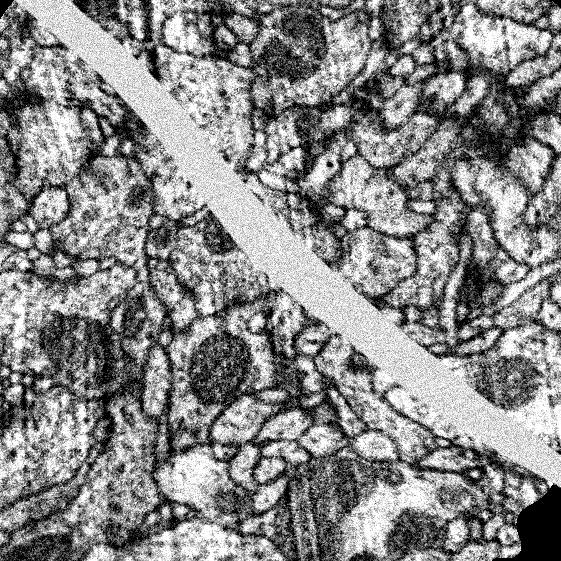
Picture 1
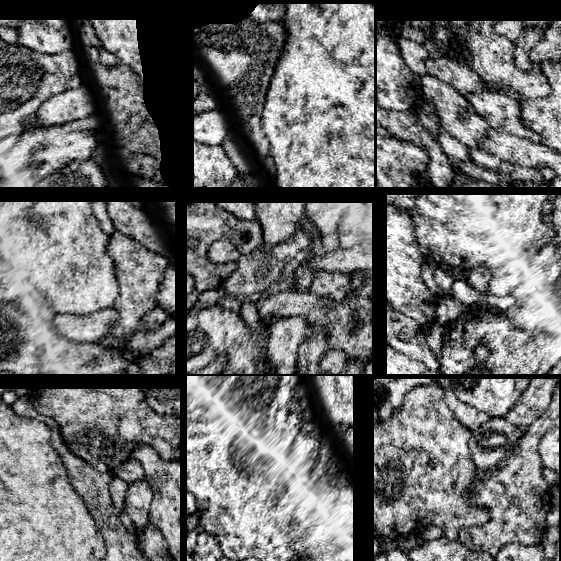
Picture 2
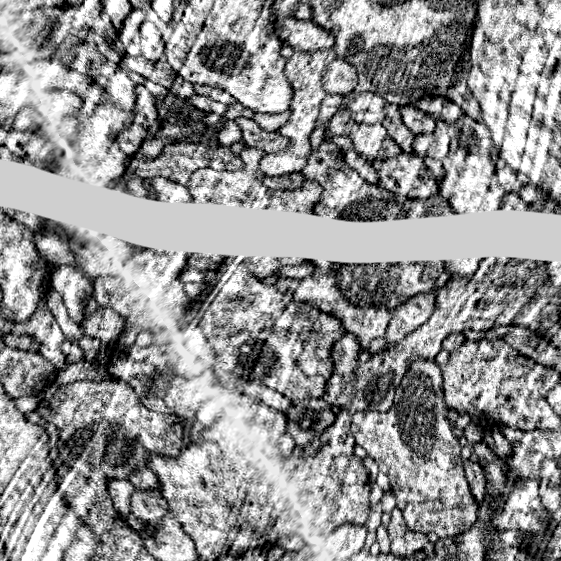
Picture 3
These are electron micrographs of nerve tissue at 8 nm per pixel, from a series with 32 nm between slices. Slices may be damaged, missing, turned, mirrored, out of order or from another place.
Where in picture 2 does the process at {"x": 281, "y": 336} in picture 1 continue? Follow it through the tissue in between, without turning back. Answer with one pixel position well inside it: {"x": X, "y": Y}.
{"x": 517, "y": 228}

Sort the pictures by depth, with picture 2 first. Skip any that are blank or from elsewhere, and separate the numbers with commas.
2, 3, 1

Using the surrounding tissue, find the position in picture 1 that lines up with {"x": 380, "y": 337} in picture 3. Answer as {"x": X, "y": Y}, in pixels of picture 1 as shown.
{"x": 167, "y": 348}

